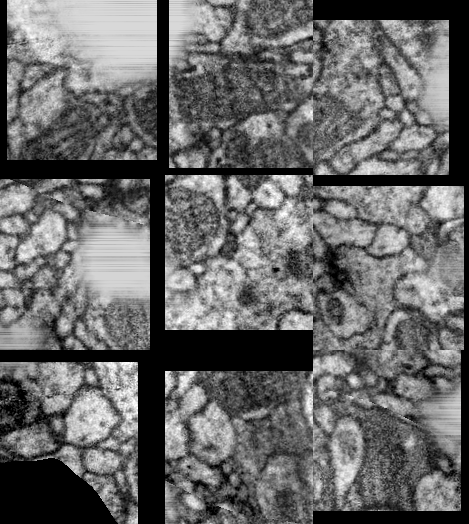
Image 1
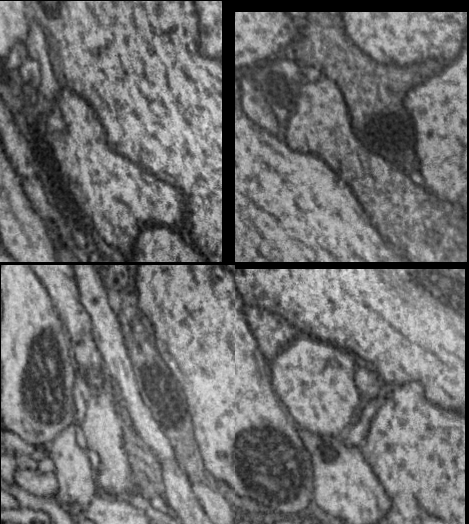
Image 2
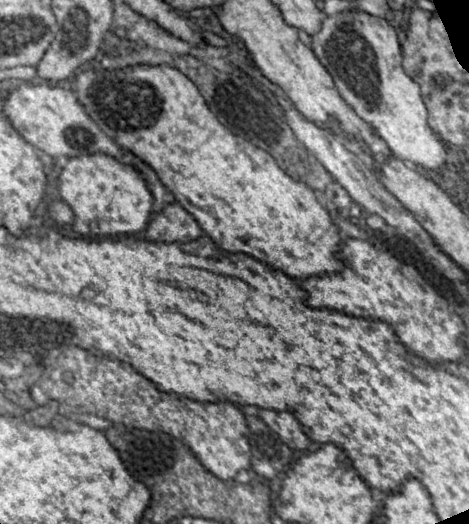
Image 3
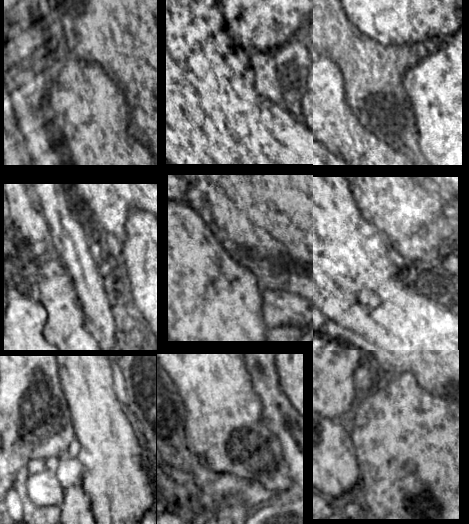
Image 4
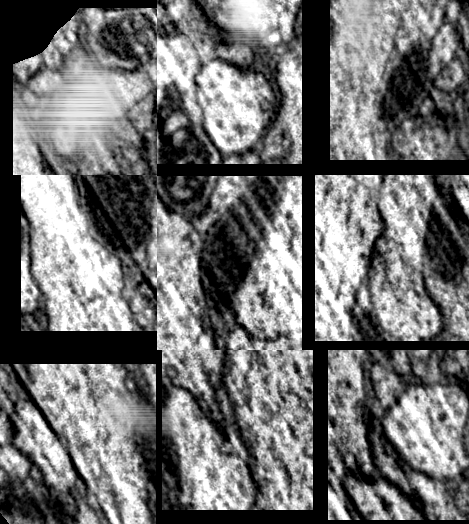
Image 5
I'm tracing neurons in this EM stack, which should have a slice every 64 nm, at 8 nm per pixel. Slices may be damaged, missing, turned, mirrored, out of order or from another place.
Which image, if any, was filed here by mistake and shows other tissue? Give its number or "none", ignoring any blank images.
1

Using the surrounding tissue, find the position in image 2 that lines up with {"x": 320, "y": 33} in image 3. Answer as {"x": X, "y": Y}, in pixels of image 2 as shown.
{"x": 61, "y": 436}

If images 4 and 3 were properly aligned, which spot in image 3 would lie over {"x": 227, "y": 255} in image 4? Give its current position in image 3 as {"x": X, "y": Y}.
{"x": 250, "y": 252}

